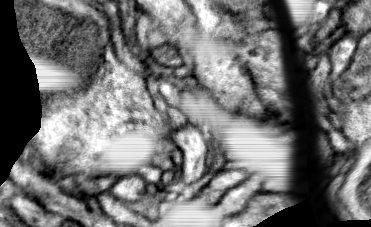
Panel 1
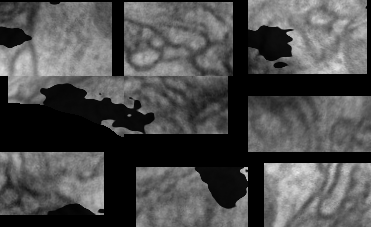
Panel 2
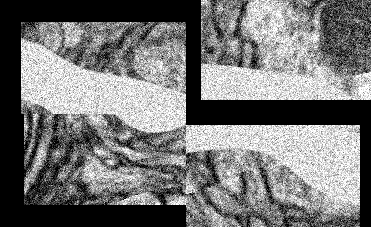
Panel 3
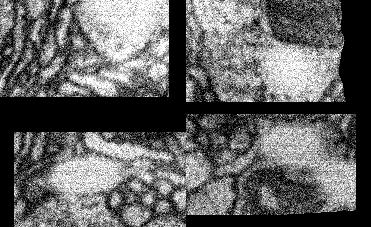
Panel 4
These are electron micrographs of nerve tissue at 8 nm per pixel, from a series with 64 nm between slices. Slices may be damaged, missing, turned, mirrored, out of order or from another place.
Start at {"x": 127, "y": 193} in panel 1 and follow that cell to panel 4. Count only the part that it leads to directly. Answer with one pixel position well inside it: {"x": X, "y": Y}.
{"x": 239, "y": 141}

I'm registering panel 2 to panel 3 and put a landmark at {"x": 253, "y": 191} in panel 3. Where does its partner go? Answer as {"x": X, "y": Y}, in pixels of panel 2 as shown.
{"x": 20, "y": 73}

